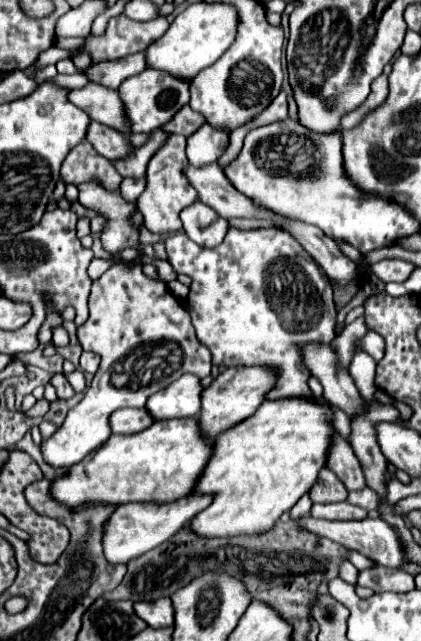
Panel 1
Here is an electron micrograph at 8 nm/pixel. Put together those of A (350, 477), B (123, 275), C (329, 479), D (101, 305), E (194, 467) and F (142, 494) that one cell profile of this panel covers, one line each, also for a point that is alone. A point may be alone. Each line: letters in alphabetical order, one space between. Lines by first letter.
A
B D
C
E F

